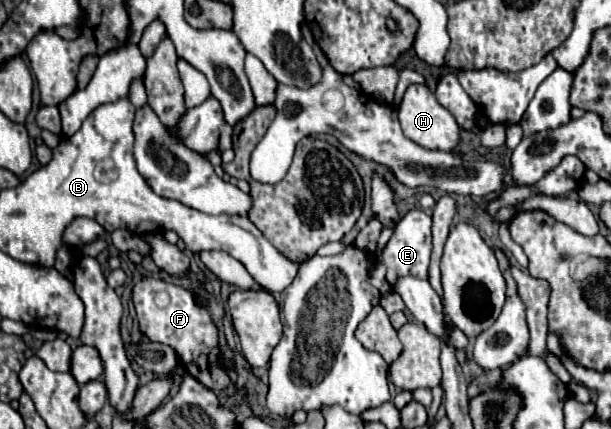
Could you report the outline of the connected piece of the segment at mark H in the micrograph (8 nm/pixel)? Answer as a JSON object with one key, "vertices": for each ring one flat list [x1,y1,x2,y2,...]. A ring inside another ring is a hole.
{"vertices":[[412,84,404,98,402,104,398,108,398,116,400,116,400,124,402,124,402,132,406,138,410,138,412,142,416,142,422,148,428,150,442,150,442,152,452,152,458,144,460,144,460,126,456,122,456,118,438,104,436,96,428,90,428,86,422,84]]}

